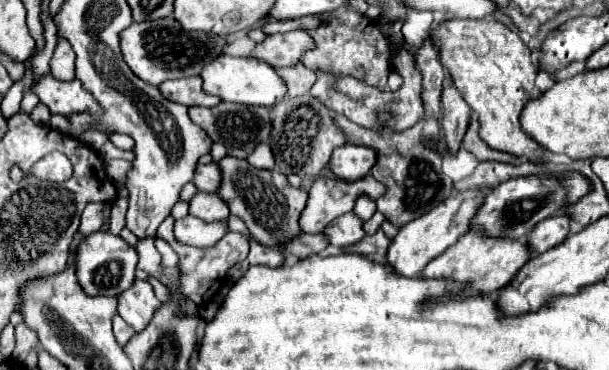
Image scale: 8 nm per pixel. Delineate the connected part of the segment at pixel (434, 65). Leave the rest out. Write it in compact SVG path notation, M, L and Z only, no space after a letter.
M426 40L418 50L416 64L424 78L424 88L422 88L424 116L416 126L404 132L372 132L362 126L356 126L354 122L348 122L346 116L334 112L336 126L344 132L348 142L358 146L372 146L380 152L378 162L372 166L370 174L378 182L386 184L388 190L380 200L376 200L376 204L378 204L378 210L386 216L386 220L390 220L396 226L404 226L420 218L424 212L440 204L452 192L452 180L442 172L442 166L440 166L442 156L428 146L428 142L436 142L440 136L438 116L440 116L440 92L442 92L442 80L444 80L444 68L440 64L438 50L432 46L430 40Z

